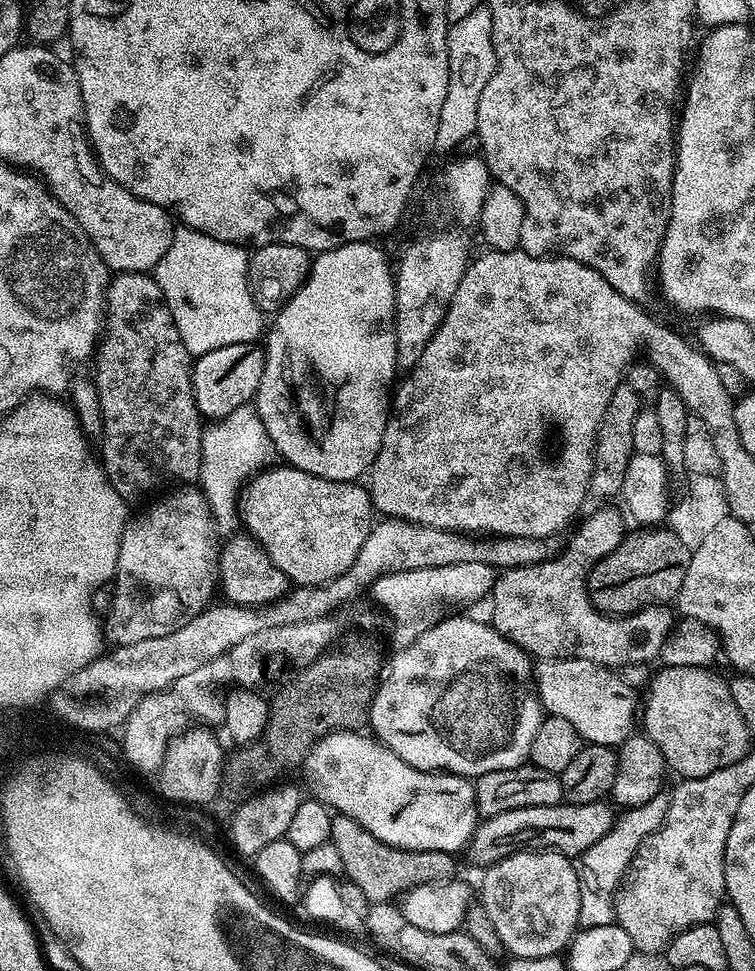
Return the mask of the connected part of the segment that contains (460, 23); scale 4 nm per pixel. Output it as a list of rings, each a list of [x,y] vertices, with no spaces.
[[[487,6],[474,9],[466,18],[455,21],[448,29],[448,61],[450,78],[446,102],[442,102],[442,114],[438,114],[438,134],[435,151],[448,152],[456,148],[476,131],[478,122],[478,98],[486,90],[486,82],[496,69],[496,51],[492,41],[492,19]]]

